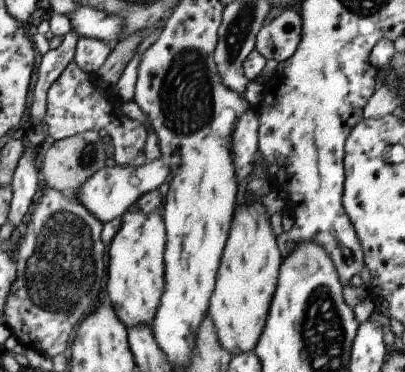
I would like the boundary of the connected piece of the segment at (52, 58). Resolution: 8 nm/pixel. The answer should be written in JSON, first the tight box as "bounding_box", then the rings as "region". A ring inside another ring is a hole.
{"bounding_box":[27,29,78,130],"region":[[[71,29],[63,35],[63,40],[57,48],[48,51],[41,57],[37,66],[37,78],[33,84],[33,102],[27,115],[29,116],[27,128],[33,130],[37,124],[41,124],[46,109],[46,92],[49,85],[59,76],[63,67],[72,60],[78,35]]]}

